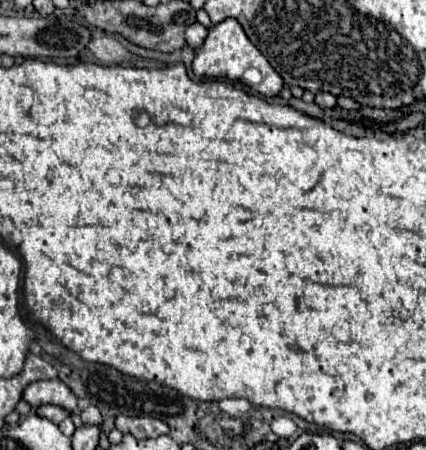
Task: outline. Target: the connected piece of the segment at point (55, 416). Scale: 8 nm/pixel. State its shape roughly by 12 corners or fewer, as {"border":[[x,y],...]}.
{"border":[[48,404],[38,408],[38,414],[60,424],[70,410]]}

